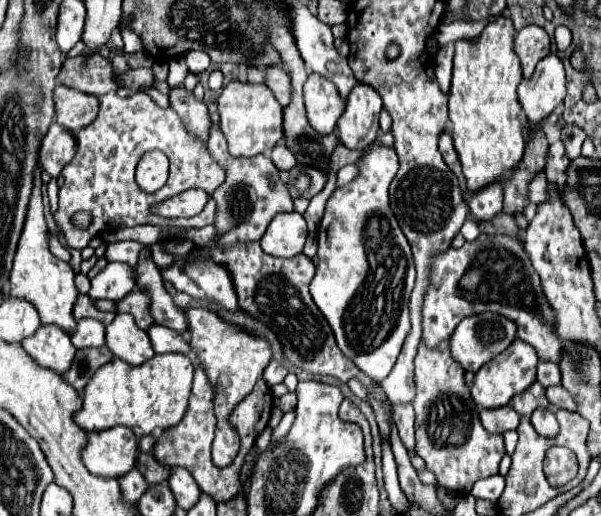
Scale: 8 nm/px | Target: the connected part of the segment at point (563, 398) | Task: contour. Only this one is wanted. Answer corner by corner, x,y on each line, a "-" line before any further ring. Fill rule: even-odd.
553,385
553,387
547,387
547,399
557,405
557,407
563,407
563,409
571,409
575,411
575,401
573,397
561,387
561,385

